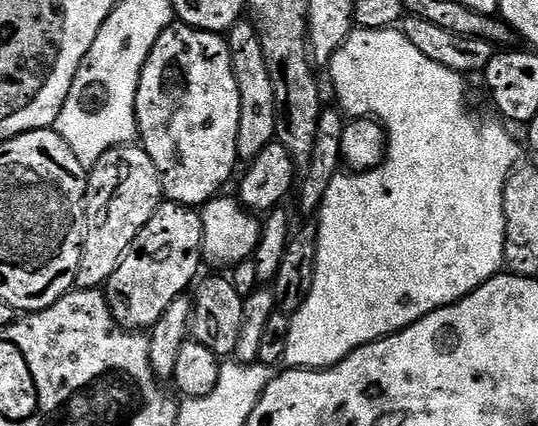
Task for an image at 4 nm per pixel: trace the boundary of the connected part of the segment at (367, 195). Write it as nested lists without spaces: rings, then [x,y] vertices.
[[[400,29],[385,31],[351,30],[344,45],[330,58],[328,64],[330,79],[334,82],[334,91],[338,94],[337,106],[351,120],[371,118],[377,120],[386,131],[386,158],[371,171],[339,173],[328,185],[328,193],[324,193],[321,211],[317,212],[318,252],[316,253],[316,277],[312,281],[312,293],[300,305],[295,315],[290,316],[288,329],[288,349],[284,353],[282,363],[290,369],[325,369],[334,367],[345,355],[351,355],[358,347],[374,343],[386,335],[394,335],[420,321],[428,313],[441,307],[460,301],[468,293],[472,293],[482,283],[486,283],[493,275],[499,274],[504,267],[504,249],[506,248],[506,218],[504,217],[504,185],[515,167],[519,166],[518,143],[501,127],[503,124],[485,123],[477,119],[466,108],[466,87],[463,76],[444,65],[436,65],[436,61],[428,61],[412,41]]]

